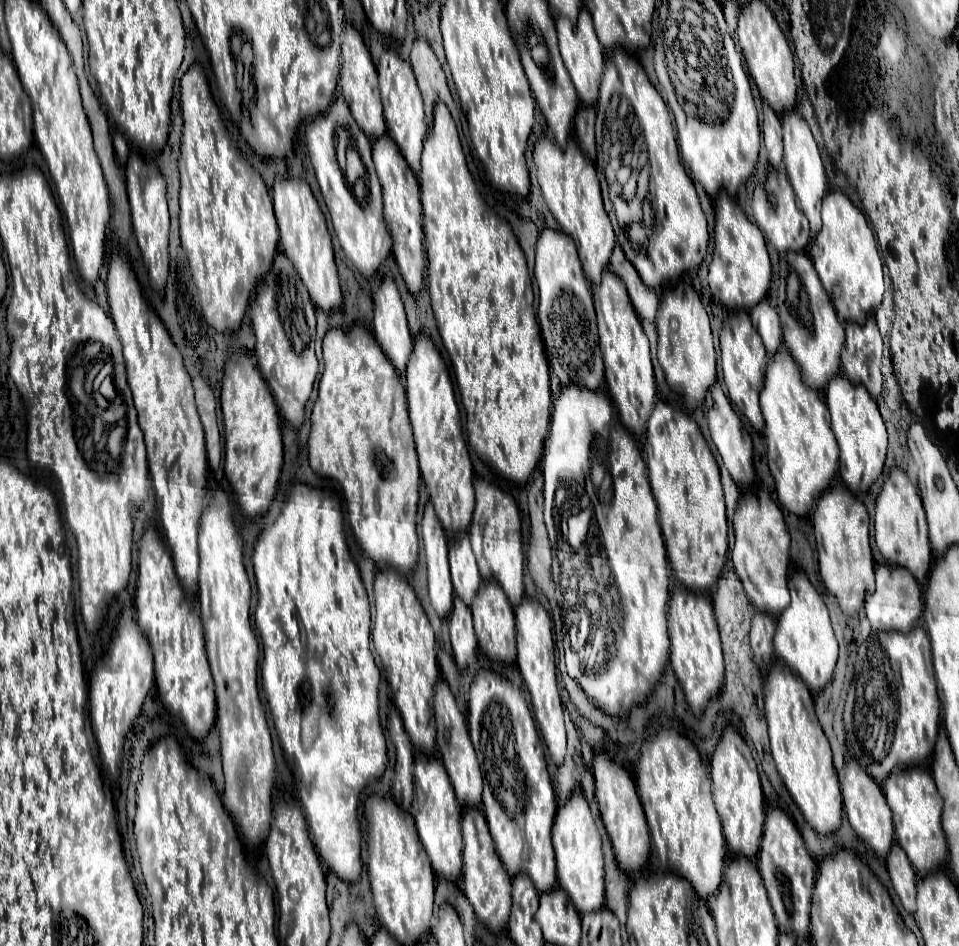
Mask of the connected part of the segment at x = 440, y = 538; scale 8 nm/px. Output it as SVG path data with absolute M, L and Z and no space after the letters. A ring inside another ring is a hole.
M428 503L424 509L422 539L428 561L430 601L438 615L448 617L454 601L454 587L450 581L450 567L448 567L448 537L436 517L432 503Z

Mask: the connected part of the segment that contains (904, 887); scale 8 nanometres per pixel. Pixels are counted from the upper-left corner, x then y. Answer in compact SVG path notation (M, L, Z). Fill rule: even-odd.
M898 843L892 845L888 859L886 859L886 865L888 865L892 885L898 893L904 909L908 913L914 913L914 909L916 909L916 873L912 869L904 849Z

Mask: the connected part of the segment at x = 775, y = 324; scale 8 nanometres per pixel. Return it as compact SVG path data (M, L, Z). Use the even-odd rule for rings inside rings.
M762 301L754 309L750 309L750 317L752 317L752 323L758 329L762 341L764 341L764 347L766 347L768 355L772 355L782 341L778 311L768 301Z

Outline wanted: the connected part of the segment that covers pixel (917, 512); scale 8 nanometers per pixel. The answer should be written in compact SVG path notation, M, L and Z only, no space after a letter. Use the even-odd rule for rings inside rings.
M892 467L888 479L884 481L878 499L876 499L876 517L874 517L874 539L880 549L880 553L896 563L906 567L918 583L922 583L928 575L930 561L932 561L932 549L928 541L926 529L922 529L924 517L922 517L922 501L918 495L918 487L910 483L906 473L898 467Z

